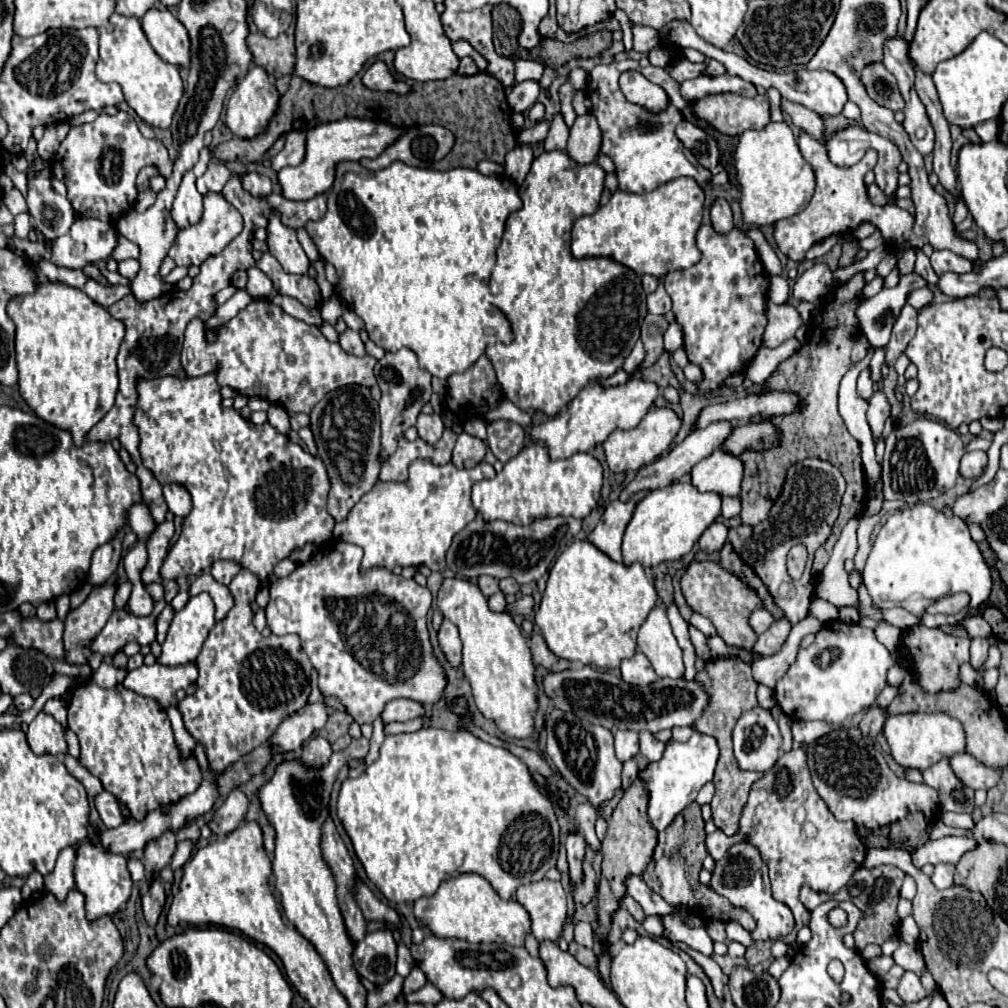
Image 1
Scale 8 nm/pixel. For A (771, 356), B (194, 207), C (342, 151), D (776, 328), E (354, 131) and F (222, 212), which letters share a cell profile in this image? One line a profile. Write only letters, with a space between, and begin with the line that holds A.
A
B
C E
D
F

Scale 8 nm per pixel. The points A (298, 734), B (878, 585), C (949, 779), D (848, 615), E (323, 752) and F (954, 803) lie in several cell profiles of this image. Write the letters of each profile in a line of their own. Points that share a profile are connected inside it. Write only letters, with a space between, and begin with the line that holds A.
A
B
C F
D
E

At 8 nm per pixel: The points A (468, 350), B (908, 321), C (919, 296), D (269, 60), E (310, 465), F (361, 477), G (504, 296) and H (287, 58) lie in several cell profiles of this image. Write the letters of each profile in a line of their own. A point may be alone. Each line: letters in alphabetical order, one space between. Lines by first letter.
A
B
C
D H
E
F
G

